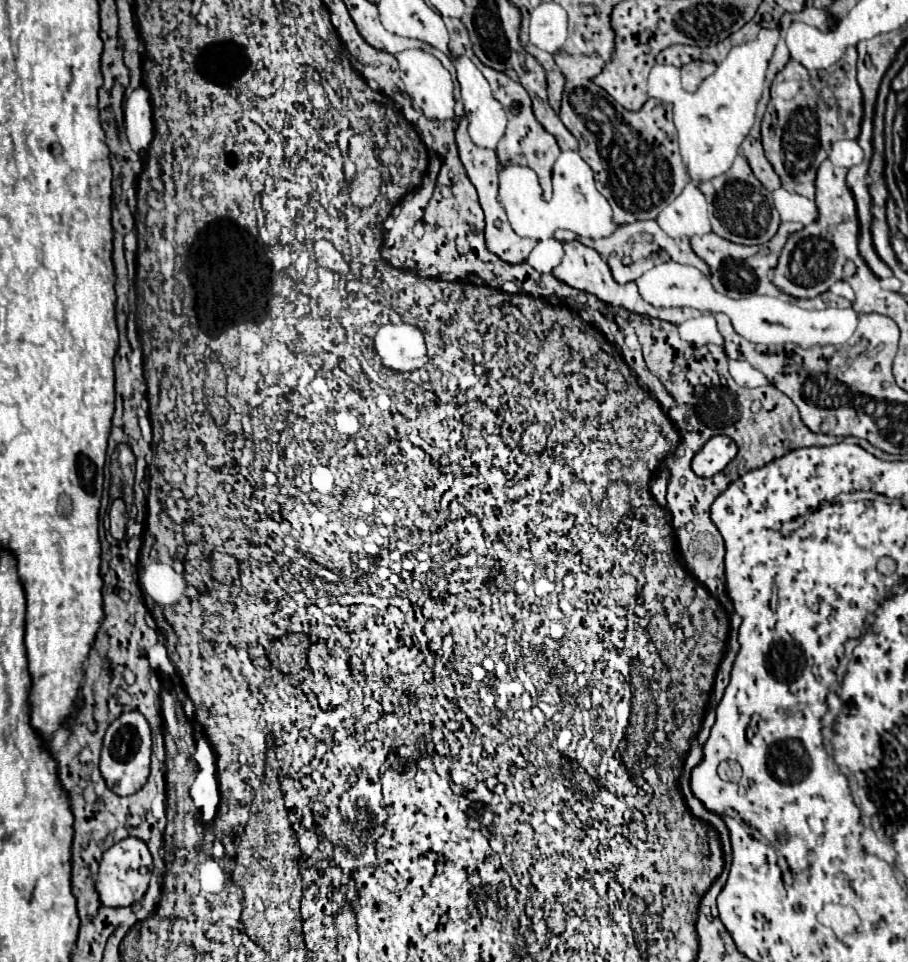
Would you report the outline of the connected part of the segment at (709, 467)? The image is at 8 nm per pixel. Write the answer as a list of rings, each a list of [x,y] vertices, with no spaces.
[[[713,436],[693,458],[693,472],[709,478],[721,472],[737,454],[737,444],[729,436]]]

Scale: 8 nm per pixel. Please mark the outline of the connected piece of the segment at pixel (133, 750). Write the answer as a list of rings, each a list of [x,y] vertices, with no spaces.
[[[123,712],[105,734],[103,750],[101,750],[101,774],[117,796],[131,796],[137,790],[141,790],[149,776],[149,764],[151,764],[151,728],[149,722],[141,712]]]

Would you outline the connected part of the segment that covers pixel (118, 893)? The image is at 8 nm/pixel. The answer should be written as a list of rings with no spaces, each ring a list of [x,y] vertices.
[[[125,838],[117,844],[113,844],[99,862],[99,880],[97,880],[97,892],[105,906],[117,908],[117,906],[131,906],[139,902],[149,886],[153,862],[151,854],[147,850],[147,844],[139,838]]]

